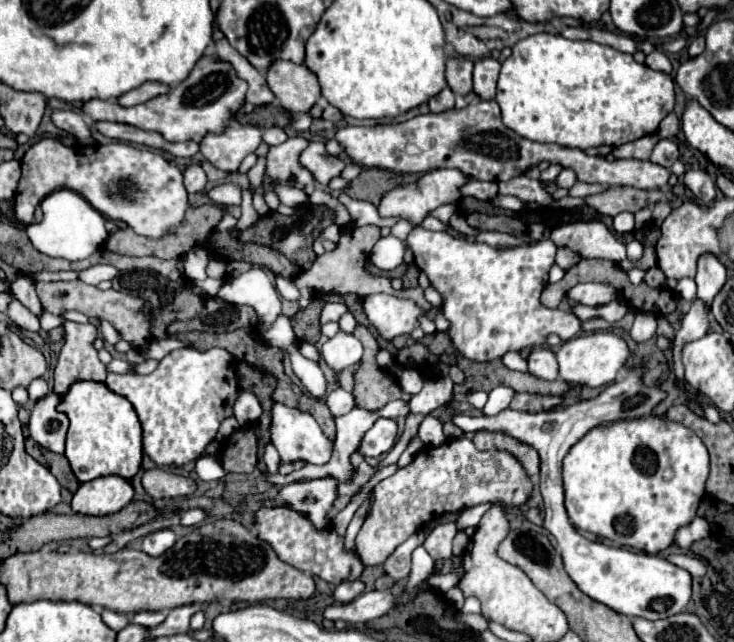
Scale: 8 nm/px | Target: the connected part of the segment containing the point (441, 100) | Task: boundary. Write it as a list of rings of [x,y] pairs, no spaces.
[[[445,87],[439,95],[435,95],[433,99],[429,99],[429,111],[431,113],[441,113],[441,111],[447,111],[455,105],[455,97],[453,97],[453,91],[449,87]]]

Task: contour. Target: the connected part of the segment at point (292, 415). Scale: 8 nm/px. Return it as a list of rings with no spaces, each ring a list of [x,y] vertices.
[[[275,403],[273,411],[271,411],[271,417],[273,417],[273,421],[271,421],[271,443],[279,451],[283,463],[295,461],[295,459],[305,459],[305,461],[315,463],[315,465],[329,463],[333,441],[329,441],[325,437],[325,433],[321,431],[319,423],[315,421],[315,417],[311,413],[291,409],[291,407],[285,407],[281,403]]]

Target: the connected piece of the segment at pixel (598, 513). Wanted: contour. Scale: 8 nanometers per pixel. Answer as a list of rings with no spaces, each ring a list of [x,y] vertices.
[[[659,417],[615,421],[591,429],[565,455],[563,459],[565,507],[569,519],[577,529],[621,543],[623,547],[633,547],[643,553],[655,555],[667,549],[673,543],[675,531],[691,523],[691,519],[697,515],[697,507],[705,493],[707,477],[709,477],[707,447],[685,425]]]

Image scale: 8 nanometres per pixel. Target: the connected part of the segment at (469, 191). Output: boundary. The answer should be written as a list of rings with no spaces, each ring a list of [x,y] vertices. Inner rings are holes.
[[[469,181],[460,189],[461,197],[472,195],[481,201],[489,201],[498,195],[497,183],[489,183],[489,181]]]

